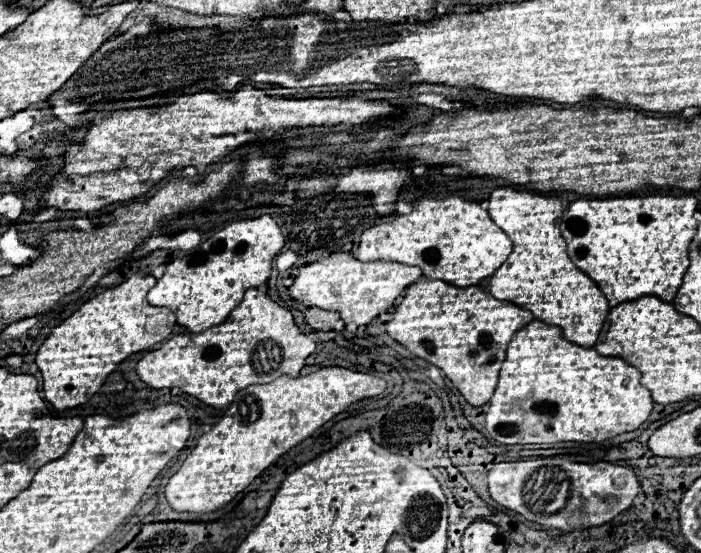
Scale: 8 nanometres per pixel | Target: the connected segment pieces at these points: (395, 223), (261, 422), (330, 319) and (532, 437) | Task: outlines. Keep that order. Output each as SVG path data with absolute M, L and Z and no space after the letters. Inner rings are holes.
M458 194L436 198L422 196L412 202L410 214L396 214L382 224L374 224L362 232L358 244L358 260L394 260L422 268L426 278L444 280L454 286L472 286L492 276L510 256L510 238L496 228L480 202Z
M328 366L316 372L310 372L306 376L296 376L296 378L280 376L268 384L254 384L236 392L232 408L224 412L222 420L216 426L212 426L210 432L200 436L198 444L188 454L180 470L168 480L166 500L174 510L182 510L182 512L214 512L222 508L238 492L242 492L258 474L262 474L270 464L274 464L276 458L280 458L284 452L288 452L304 438L312 436L312 432L320 428L324 422L344 412L352 402L378 396L384 390L386 390L386 380L380 376L348 370L342 366Z
M308 308L306 310L306 322L310 324L312 330L324 330L340 320L338 312L328 312L322 308Z
M532 320L520 332L516 332L516 336L512 336L512 340L508 344L506 360L500 370L500 380L498 380L498 386L496 386L494 396L490 400L490 408L486 412L486 430L490 432L490 436L498 444L556 444L556 442L570 442L570 440L574 440L574 442L602 442L602 440L614 438L616 434L636 430L650 416L652 406L654 406L654 400L652 400L650 392L640 384L640 372L636 368L632 368L632 364L628 364L624 358L600 356L594 348L584 348L584 346L578 346L578 344L564 340L560 328L544 324L540 320Z

